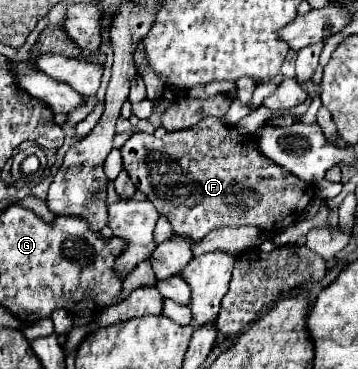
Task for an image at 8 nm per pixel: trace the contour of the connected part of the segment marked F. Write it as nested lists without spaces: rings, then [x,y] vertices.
[[[207,117],[201,123],[155,139],[149,133],[135,133],[123,145],[123,167],[129,173],[135,187],[147,195],[155,205],[159,215],[167,217],[177,235],[189,235],[193,239],[203,239],[209,231],[229,227],[251,225],[265,233],[287,229],[297,223],[311,197],[315,197],[315,187],[303,183],[289,171],[277,167],[259,155],[255,141],[237,131],[237,127],[223,125],[215,117]]]

